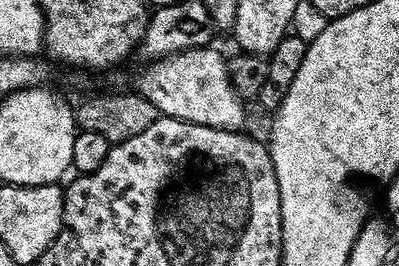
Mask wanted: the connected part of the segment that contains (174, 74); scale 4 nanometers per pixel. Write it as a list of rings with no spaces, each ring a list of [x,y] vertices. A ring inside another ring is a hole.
[[[214,46],[204,48],[186,48],[174,56],[166,56],[163,60],[156,60],[145,65],[146,72],[138,76],[138,85],[136,91],[139,96],[148,98],[156,106],[156,110],[162,116],[171,116],[184,122],[193,124],[203,124],[213,128],[223,128],[233,132],[245,129],[246,108],[247,105],[236,94],[236,90],[230,81],[228,66],[226,65],[227,57],[221,56],[214,49]]]

